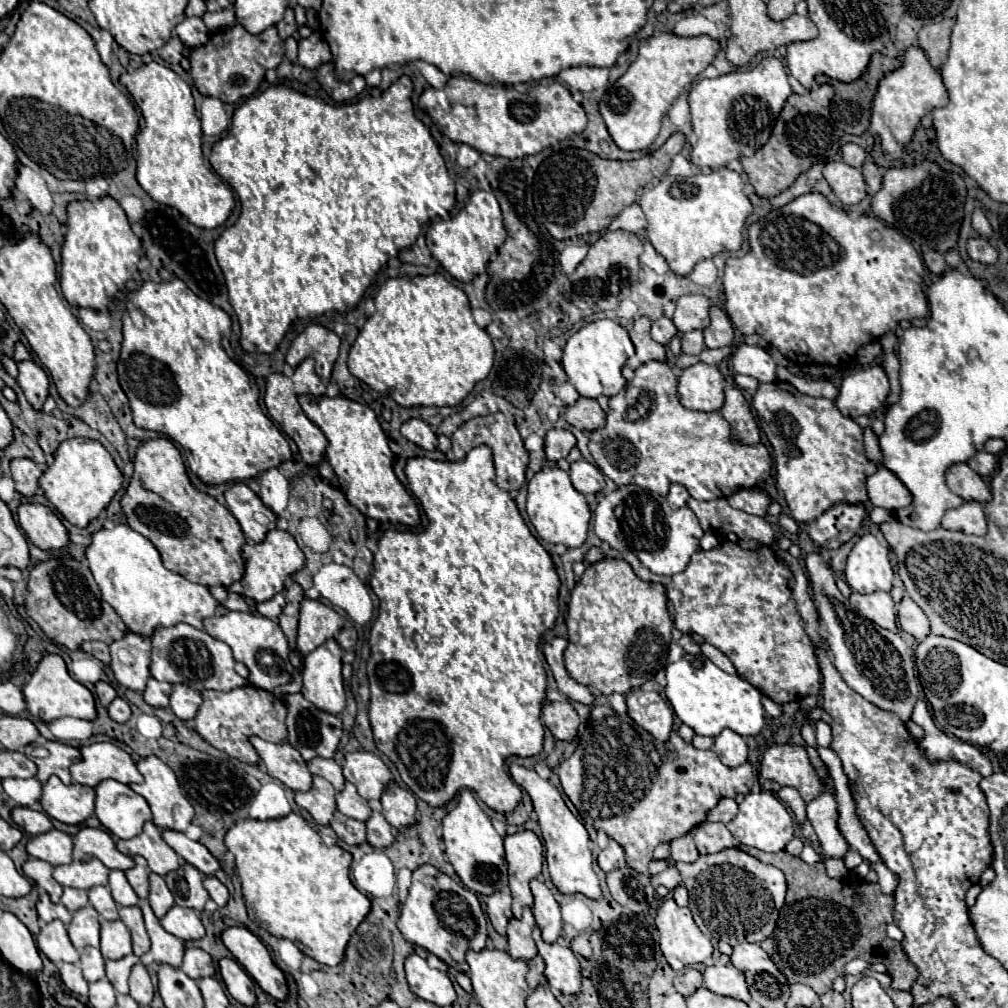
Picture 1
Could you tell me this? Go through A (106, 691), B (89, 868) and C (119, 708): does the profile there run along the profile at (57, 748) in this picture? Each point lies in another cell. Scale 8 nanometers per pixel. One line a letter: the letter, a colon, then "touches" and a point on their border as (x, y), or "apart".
A: apart
B: apart
C: apart

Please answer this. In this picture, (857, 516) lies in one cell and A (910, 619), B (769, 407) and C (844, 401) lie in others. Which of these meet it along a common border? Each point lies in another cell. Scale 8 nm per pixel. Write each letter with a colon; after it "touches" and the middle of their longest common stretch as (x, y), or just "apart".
A: apart
B: touches (833, 505)
C: apart

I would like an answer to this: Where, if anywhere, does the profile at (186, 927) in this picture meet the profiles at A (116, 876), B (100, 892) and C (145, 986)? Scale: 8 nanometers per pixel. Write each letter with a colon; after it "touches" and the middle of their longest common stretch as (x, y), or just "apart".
A: apart
B: apart
C: apart

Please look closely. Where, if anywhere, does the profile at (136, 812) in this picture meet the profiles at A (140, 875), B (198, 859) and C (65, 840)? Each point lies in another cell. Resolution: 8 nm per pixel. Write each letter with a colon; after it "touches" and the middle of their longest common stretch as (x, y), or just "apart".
A: apart
B: apart
C: apart

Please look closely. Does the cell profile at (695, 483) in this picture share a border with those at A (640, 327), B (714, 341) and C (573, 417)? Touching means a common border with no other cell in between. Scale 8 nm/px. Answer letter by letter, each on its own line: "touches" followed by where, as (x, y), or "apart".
A: touches (649, 361)
B: apart
C: touches (599, 427)

